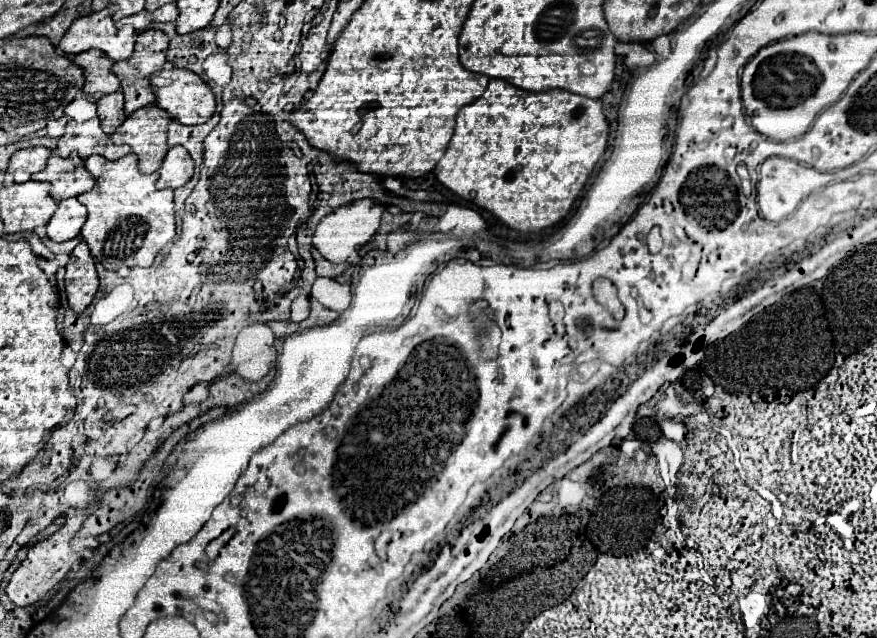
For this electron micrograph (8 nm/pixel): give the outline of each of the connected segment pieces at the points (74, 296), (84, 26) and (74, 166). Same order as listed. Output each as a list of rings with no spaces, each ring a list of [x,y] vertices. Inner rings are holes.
[[[79,243],[71,255],[69,255],[69,263],[67,263],[67,273],[65,273],[65,289],[67,289],[67,297],[69,297],[69,307],[75,313],[83,313],[99,287],[99,279],[97,279],[97,271],[95,271],[95,261],[89,253],[87,243]]]
[[[111,4],[105,9],[99,12],[92,12],[87,17],[79,17],[73,21],[73,25],[67,29],[65,37],[61,39],[59,43],[59,49],[63,53],[71,53],[71,55],[79,55],[83,51],[89,51],[89,49],[99,49],[105,57],[113,59],[113,61],[123,61],[127,57],[133,55],[133,43],[135,43],[135,29],[125,25],[125,27],[115,27],[113,23],[112,14],[113,7],[117,4]]]
[[[53,153],[47,167],[35,173],[31,179],[51,183],[51,197],[55,201],[77,197],[95,185],[93,175],[83,167],[83,159],[77,153],[71,153],[67,159]]]

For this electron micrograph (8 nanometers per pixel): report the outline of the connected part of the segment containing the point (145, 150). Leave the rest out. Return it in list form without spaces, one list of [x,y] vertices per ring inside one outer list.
[[[147,105],[141,107],[137,113],[131,113],[111,135],[111,141],[115,145],[129,145],[131,151],[139,157],[139,169],[143,173],[153,173],[159,169],[169,151],[169,123],[171,117],[167,111],[161,111],[157,105]]]

